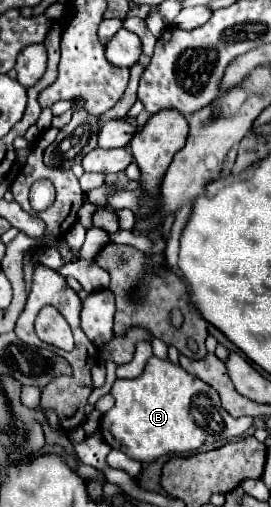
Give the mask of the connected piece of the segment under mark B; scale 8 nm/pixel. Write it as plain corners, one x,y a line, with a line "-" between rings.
151,356
139,378
115,382
111,394
115,398
115,406
103,416
101,434
111,448
121,450
123,454
139,462
151,462
169,452
189,452
201,448
203,444
215,444
227,438
235,438
241,436
253,424
253,418
249,416
241,416
241,418
229,416
221,408
219,394
209,384
201,382
193,374
187,374
187,370
183,370
179,364
171,362
169,358
161,360
157,356

